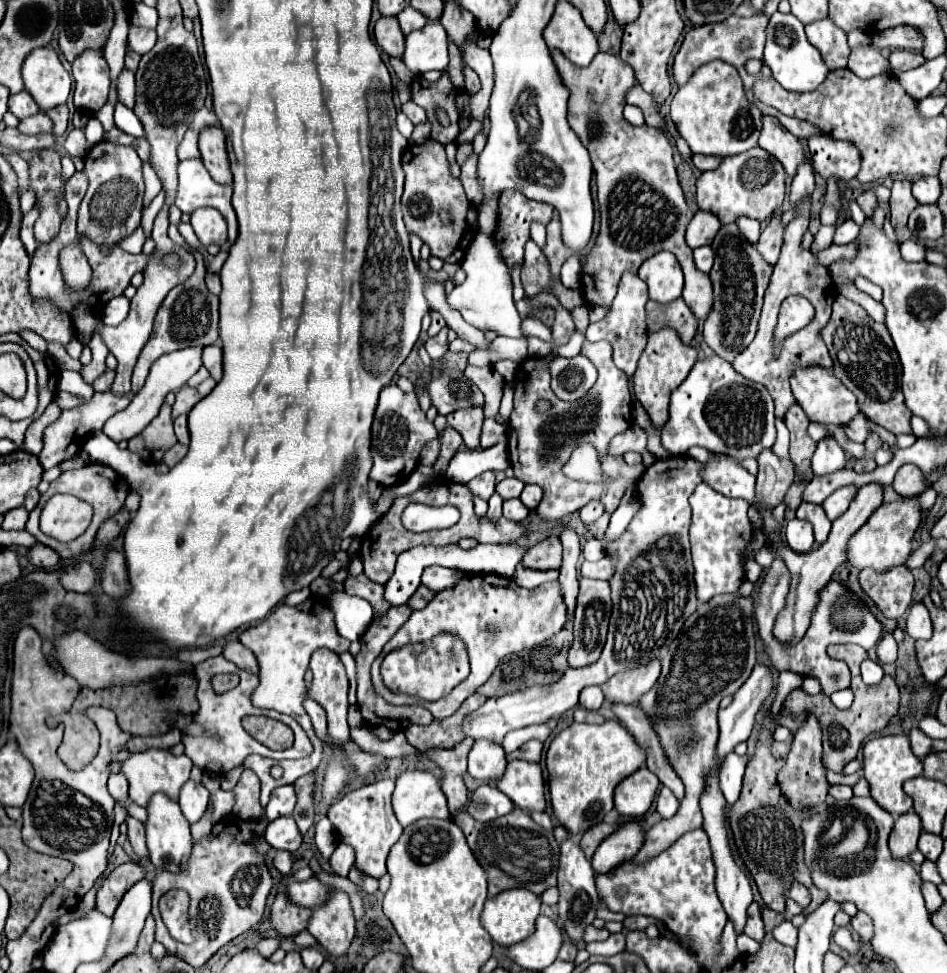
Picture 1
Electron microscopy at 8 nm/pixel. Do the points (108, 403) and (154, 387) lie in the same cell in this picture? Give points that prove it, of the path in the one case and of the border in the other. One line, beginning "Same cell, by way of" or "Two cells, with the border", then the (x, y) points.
Two cells, with the border (102, 431), (104, 423), (109, 418), (127, 408), (130, 404), (131, 395)

